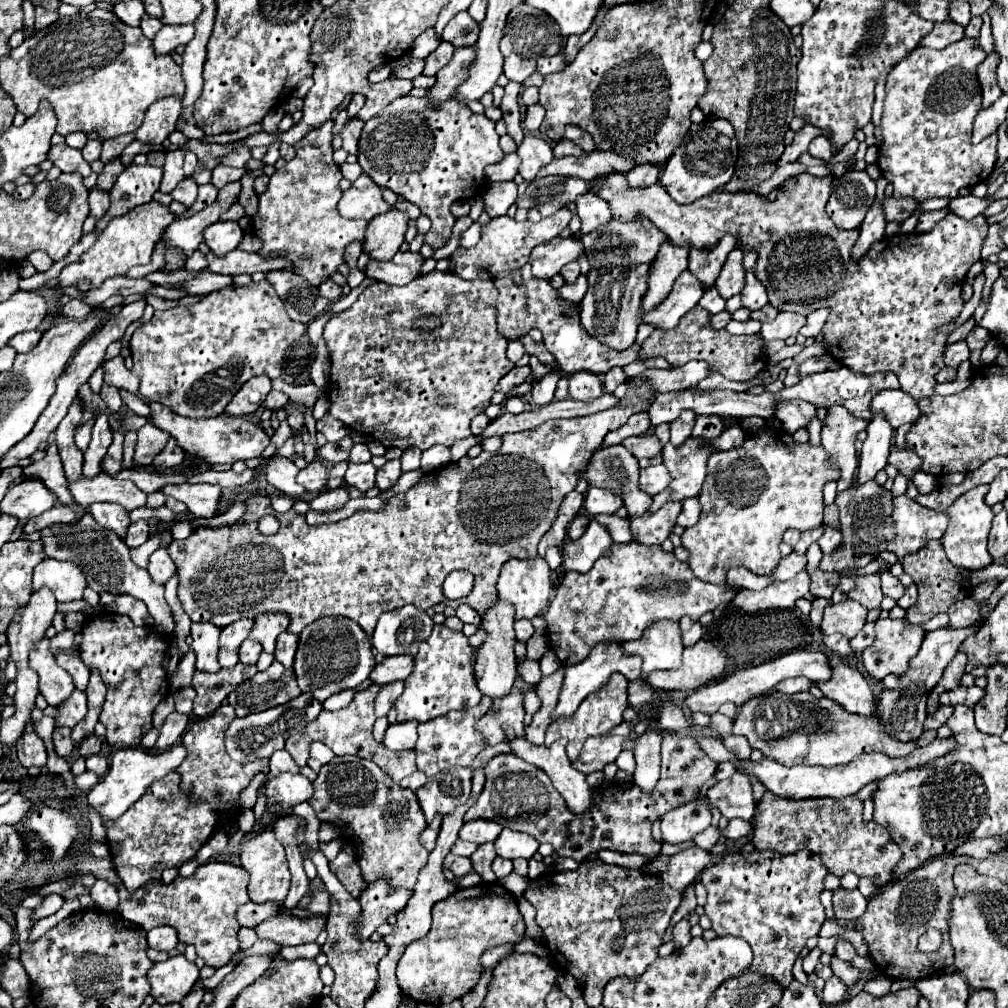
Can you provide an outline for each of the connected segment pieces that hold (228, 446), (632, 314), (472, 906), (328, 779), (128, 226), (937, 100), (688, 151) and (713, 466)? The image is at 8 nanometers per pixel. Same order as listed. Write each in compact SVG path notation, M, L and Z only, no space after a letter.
M150 402L150 410L154 426L174 436L184 452L194 454L208 464L234 464L236 460L250 460L260 456L262 450L270 444L270 436L246 418L234 418L228 414L220 414L216 418L184 418L158 402Z
M636 218L632 222L612 220L608 222L608 226L604 226L604 230L582 236L586 258L590 262L590 288L580 302L580 320L588 334L616 352L628 350L636 340L636 310L640 306L640 294L644 294L648 262L652 262L652 254L656 254L664 238L666 234L646 218Z
M498 882L456 890L456 894L436 902L432 908L430 932L406 948L396 970L398 984L414 1002L440 1006L442 1002L458 1000L478 984L482 974L480 956L488 948L520 942L524 938L524 928L516 898Z
M334 756L320 768L318 778L312 784L314 794L308 804L322 822L332 822L342 838L346 836L356 846L364 882L392 878L398 886L412 890L420 868L428 860L428 850L418 842L426 818L416 802L416 794L392 782L392 778L372 760L356 756Z
M148 202L142 206L136 206L136 210L130 210L128 214L114 218L98 236L96 244L84 252L80 256L80 260L76 264L70 264L66 268L62 268L60 272L60 288L76 288L82 280L90 280L92 288L100 288L102 282L106 278L118 276L118 274L126 274L130 266L136 264L148 264L152 250L156 246L156 242L162 238L164 230L170 226L170 222L176 216L162 204L158 202Z
M962 38L942 50L918 46L890 70L878 166L894 186L896 198L914 198L918 204L930 198L956 198L960 188L986 182L996 168L998 136L990 134L980 144L970 142L974 118L982 108L976 66L984 58L978 38Z
M706 118L702 124L690 126L688 134L684 136L684 142L678 146L678 150L668 160L668 166L662 170L660 182L666 186L668 194L676 202L690 204L696 198L702 198L712 190L724 186L732 178L736 154L738 154L738 146L736 146L732 124L726 120Z
M766 428L766 430L760 430L756 434L748 434L746 436L746 442L744 446L736 448L736 450L728 450L728 452L712 452L710 458L708 458L708 474L706 474L706 480L704 480L704 486L702 486L702 492L698 496L700 504L702 504L702 514L700 514L700 520L696 526L692 528L686 528L684 534L682 534L682 546L686 550L690 550L690 568L694 572L696 578L704 580L704 582L710 582L710 584L726 584L726 572L732 568L732 566L746 566L748 570L752 570L754 574L768 574L770 570L774 570L774 566L778 564L780 560L780 550L778 550L778 544L782 542L782 532L786 528L796 528L800 532L804 530L814 530L814 528L820 528L822 526L822 510L824 510L824 502L822 502L822 488L824 488L824 482L828 480L838 480L836 478L836 470L828 470L828 466L824 466L824 458L828 458L828 454L824 454L824 448L822 446L810 446L810 444L796 444L794 438L790 434L784 434L782 428Z

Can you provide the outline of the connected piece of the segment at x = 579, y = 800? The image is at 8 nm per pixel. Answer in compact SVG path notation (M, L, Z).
M512 738L512 744L510 746L512 746L512 750L514 750L516 756L520 756L522 760L526 760L528 764L534 764L534 766L542 768L548 774L548 778L552 780L554 788L564 796L570 812L574 812L574 814L586 814L586 812L590 812L590 808L594 804L594 796L592 796L594 794L594 788L586 782L586 776L580 770L576 770L572 766L572 762L568 760L566 750L564 750L564 740L558 740L550 748L546 748L546 746L530 744L524 738Z

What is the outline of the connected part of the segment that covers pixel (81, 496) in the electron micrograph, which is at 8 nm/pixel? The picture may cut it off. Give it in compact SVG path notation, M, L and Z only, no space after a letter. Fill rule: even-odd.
M100 472L92 478L82 474L78 480L68 482L68 490L74 502L82 508L90 506L92 502L116 502L130 512L134 508L144 506L146 502L146 494L138 490L132 482L112 478L106 472Z

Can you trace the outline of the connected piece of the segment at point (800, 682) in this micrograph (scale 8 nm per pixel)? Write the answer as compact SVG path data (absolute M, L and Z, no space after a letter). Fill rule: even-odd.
M786 678L782 682L778 682L774 688L778 692L784 692L784 694L796 694L796 692L802 692L802 690L808 690L810 688L810 680L808 678Z

